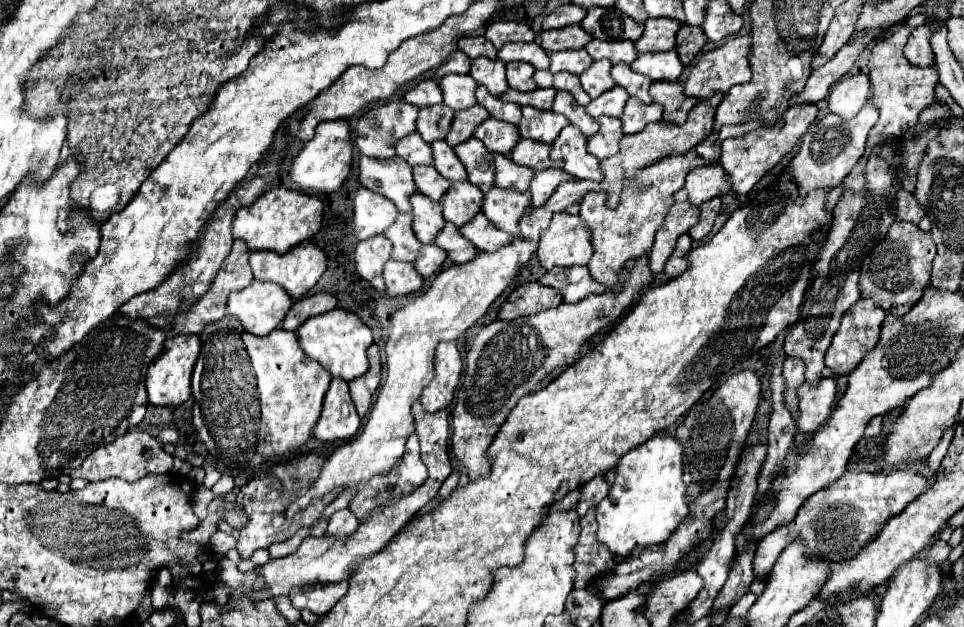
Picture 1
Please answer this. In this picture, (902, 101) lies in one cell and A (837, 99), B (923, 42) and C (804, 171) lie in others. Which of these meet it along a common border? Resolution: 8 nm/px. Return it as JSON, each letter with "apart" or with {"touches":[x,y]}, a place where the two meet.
{"A":{"touches":[869,82]},"B":{"touches":[909,60]},"C":{"touches":[867,137]}}

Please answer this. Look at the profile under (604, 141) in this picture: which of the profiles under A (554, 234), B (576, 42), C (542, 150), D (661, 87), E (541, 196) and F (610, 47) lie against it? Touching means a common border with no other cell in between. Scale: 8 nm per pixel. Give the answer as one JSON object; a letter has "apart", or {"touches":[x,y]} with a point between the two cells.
{"A":"apart","B":"apart","C":"apart","D":"apart","E":"apart","F":"apart"}

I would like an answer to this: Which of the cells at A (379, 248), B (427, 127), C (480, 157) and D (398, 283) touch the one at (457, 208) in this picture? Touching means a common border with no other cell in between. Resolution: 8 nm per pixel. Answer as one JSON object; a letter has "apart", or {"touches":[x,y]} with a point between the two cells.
{"A":"apart","B":"apart","C":{"touches":[475,186]},"D":"apart"}

